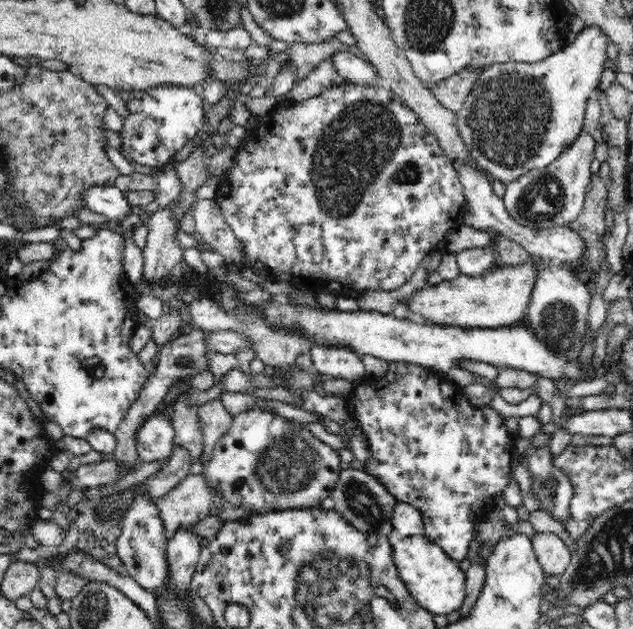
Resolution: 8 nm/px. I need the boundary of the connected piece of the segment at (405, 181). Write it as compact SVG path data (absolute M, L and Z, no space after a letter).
M348 82L342 83L341 85L332 85L331 87L325 88L319 95L308 97L306 100L294 104L290 104L288 101L282 102L282 105L276 106L272 112L266 114L260 123L251 132L249 132L248 142L244 144L244 146L236 149L234 164L228 169L227 173L229 178L222 178L222 186L224 187L218 190L215 201L221 208L225 221L230 225L236 238L244 248L245 263L257 272L260 270L266 270L266 272L270 272L274 278L278 278L278 280L286 280L286 282L289 282L294 288L298 288L300 291L309 293L329 294L333 290L344 290L345 288L352 288L352 290L359 291L362 290L363 292L368 292L370 290L389 291L400 288L400 286L402 286L414 274L414 271L418 266L420 266L420 263L422 263L422 260L424 260L428 254L437 249L443 248L446 242L446 236L448 236L450 232L454 232L454 230L463 223L463 216L466 210L463 187L460 183L458 173L456 173L453 162L448 159L443 148L439 146L439 141L420 123L418 115L416 115L394 91L390 91L388 87L384 85L376 87L361 87Z

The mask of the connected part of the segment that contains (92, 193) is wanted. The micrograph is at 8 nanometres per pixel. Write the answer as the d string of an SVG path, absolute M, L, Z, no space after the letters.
M94 186L85 195L86 208L106 216L108 220L122 220L134 213L132 206L128 204L124 192L115 186Z

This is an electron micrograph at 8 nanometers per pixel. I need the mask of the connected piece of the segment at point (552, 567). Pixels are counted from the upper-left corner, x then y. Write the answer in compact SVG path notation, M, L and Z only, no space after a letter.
M552 532L536 533L531 543L544 575L558 576L568 568L572 553L558 535Z

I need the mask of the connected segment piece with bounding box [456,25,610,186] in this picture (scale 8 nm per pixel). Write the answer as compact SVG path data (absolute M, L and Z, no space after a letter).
M586 25L577 35L573 42L567 43L562 49L554 54L548 56L548 58L542 59L540 62L534 64L528 64L526 62L514 62L508 61L500 64L488 65L479 74L478 79L475 80L474 86L466 94L466 98L463 99L463 106L456 114L457 128L462 136L463 142L469 151L471 162L475 165L475 168L486 173L488 177L494 181L499 180L505 185L516 181L518 178L527 174L529 170L534 168L544 169L551 162L556 161L562 152L565 152L570 145L572 145L583 132L585 127L585 115L586 115L586 102L590 98L590 93L593 90L598 90L600 84L600 75L604 72L606 66L606 48L608 48L610 40L607 40L606 36L603 36L602 32L598 32L598 29L591 28L590 25Z

